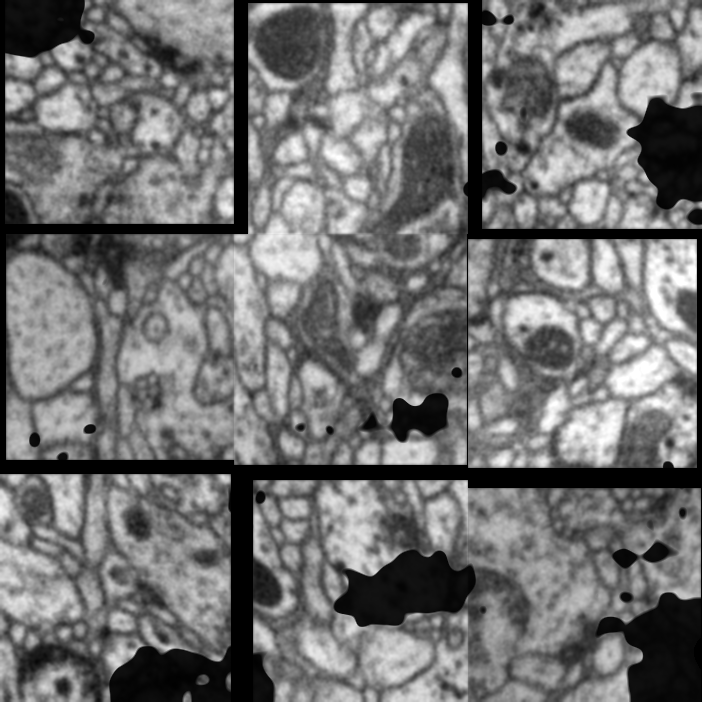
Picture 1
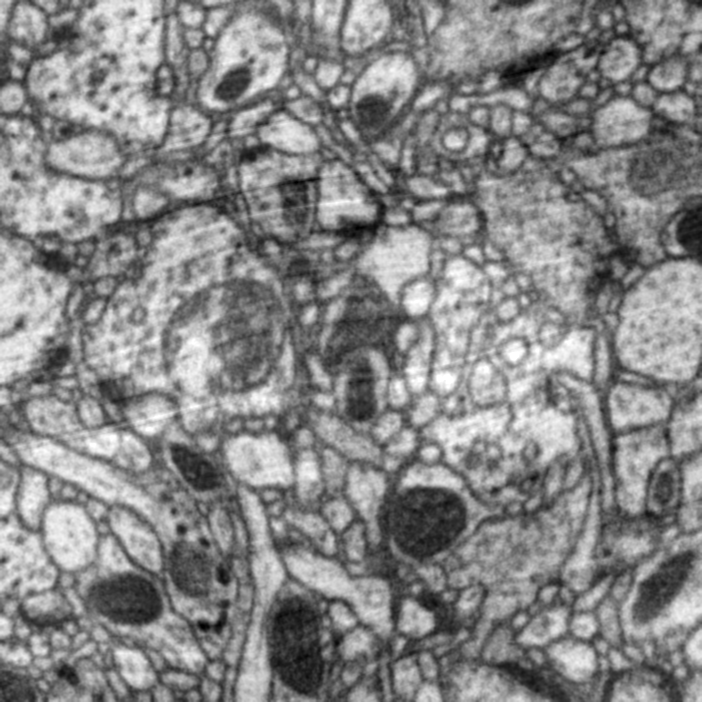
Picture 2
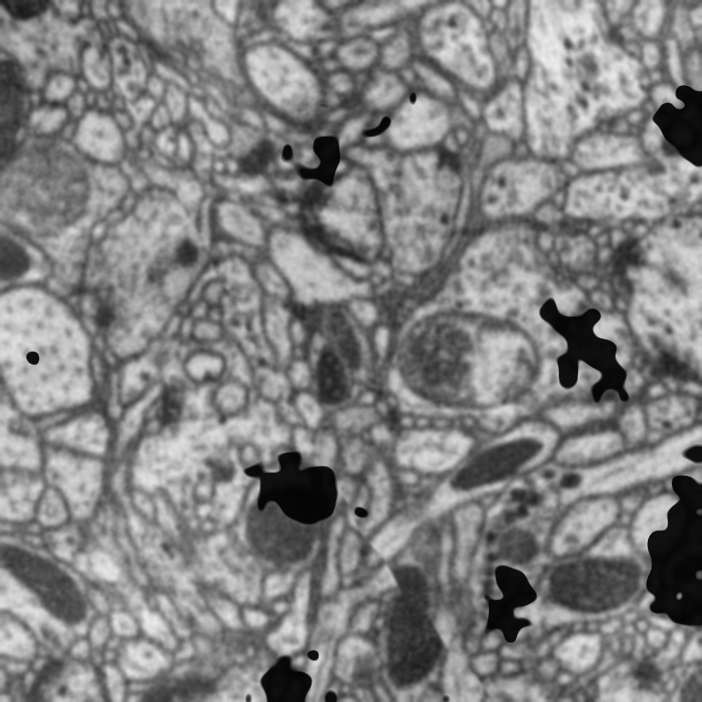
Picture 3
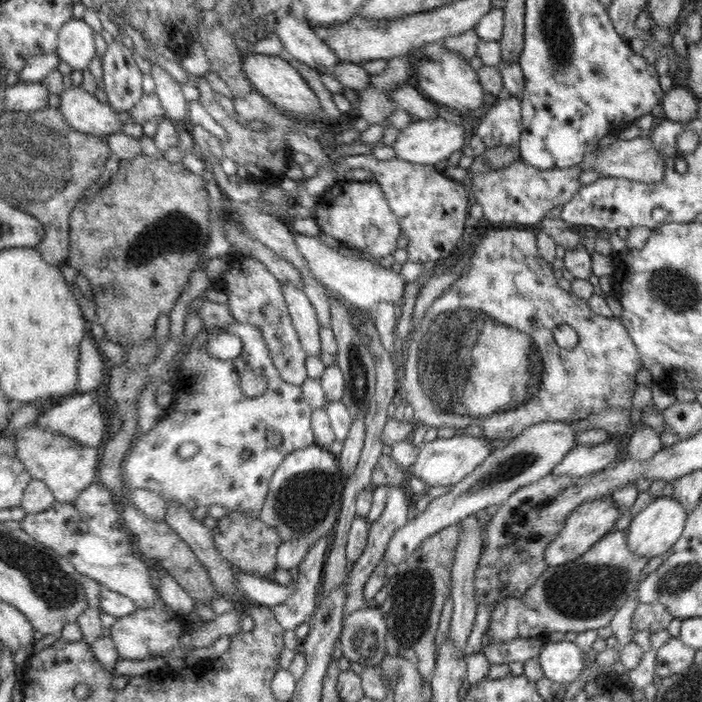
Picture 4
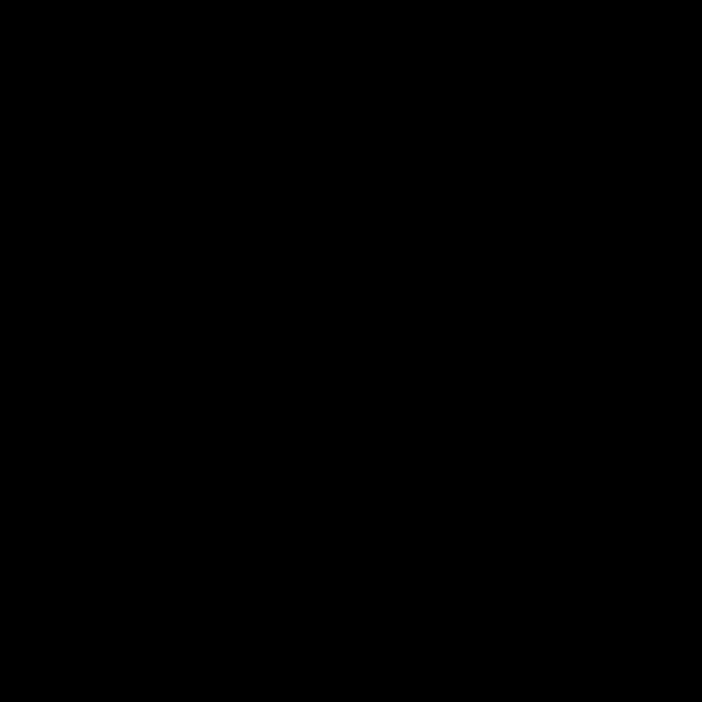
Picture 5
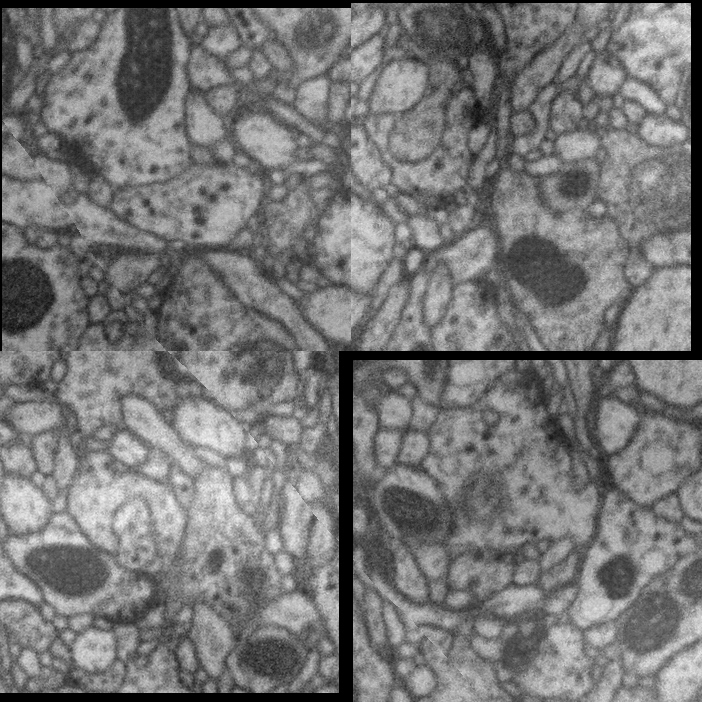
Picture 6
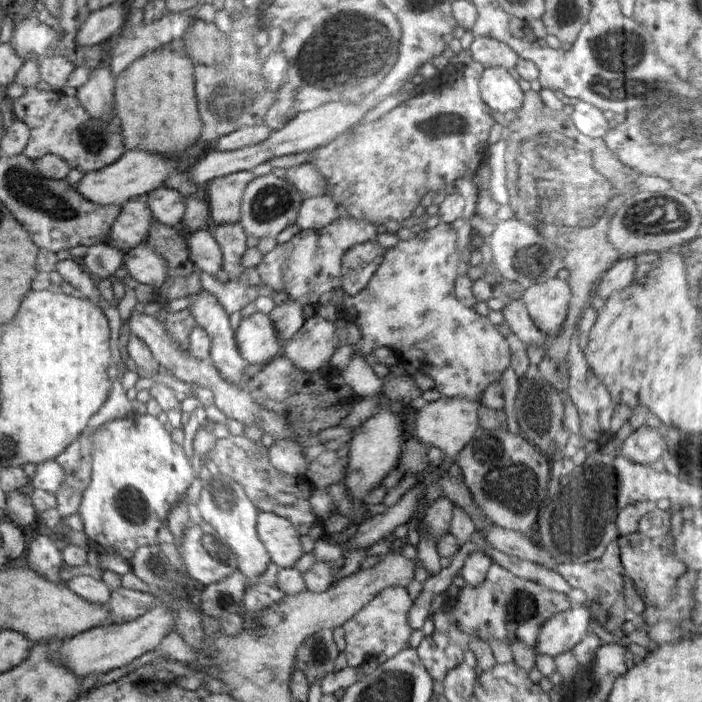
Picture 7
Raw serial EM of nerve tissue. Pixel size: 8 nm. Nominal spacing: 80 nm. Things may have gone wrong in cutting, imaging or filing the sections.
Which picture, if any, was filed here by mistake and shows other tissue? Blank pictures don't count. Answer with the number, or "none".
7

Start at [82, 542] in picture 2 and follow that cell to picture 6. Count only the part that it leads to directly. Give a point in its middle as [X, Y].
[24, 508]

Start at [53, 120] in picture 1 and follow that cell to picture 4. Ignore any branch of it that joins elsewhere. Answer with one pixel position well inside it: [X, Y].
[78, 108]

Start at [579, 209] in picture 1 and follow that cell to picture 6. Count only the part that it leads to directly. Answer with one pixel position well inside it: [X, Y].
[95, 651]

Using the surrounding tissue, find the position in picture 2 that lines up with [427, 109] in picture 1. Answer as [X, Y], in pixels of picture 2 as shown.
[296, 604]

